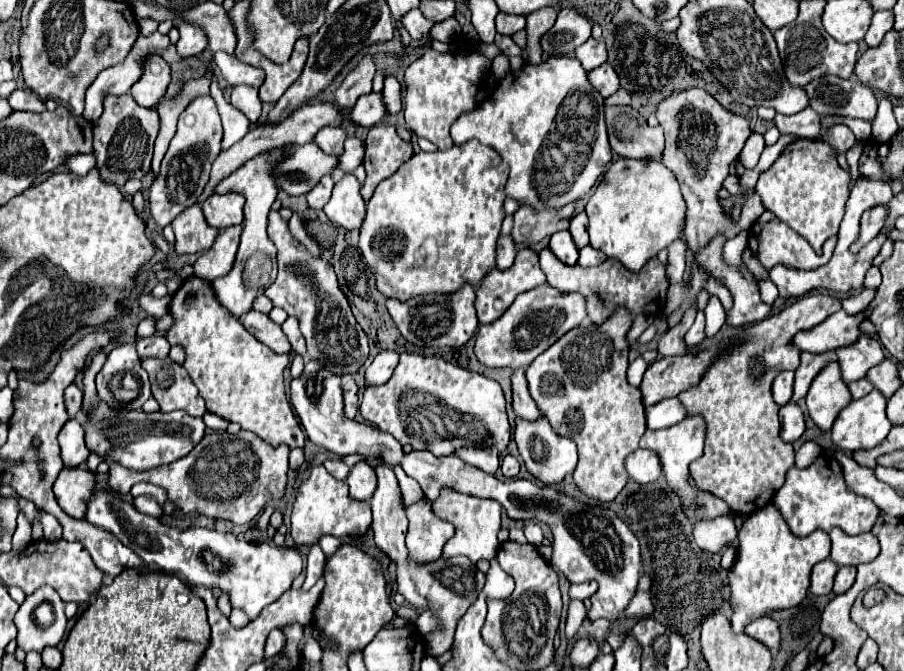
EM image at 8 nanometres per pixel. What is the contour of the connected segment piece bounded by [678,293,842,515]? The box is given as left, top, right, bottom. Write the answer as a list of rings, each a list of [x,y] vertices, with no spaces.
[[[812,293],[806,297],[800,297],[796,303],[788,305],[778,315],[770,315],[752,327],[746,327],[738,339],[740,343],[732,347],[732,351],[722,351],[720,359],[700,377],[700,383],[692,385],[690,389],[682,391],[678,399],[688,409],[688,415],[702,415],[708,423],[708,437],[704,455],[690,463],[690,475],[700,491],[708,491],[722,501],[728,503],[728,507],[738,515],[752,515],[752,511],[758,511],[760,507],[768,505],[776,491],[784,485],[786,471],[794,465],[794,449],[790,443],[784,443],[780,439],[780,421],[778,421],[778,405],[772,399],[772,383],[776,375],[784,369],[794,371],[800,367],[800,349],[792,345],[794,335],[800,331],[808,331],[816,325],[820,325],[826,317],[842,309],[840,301],[828,293]]]

